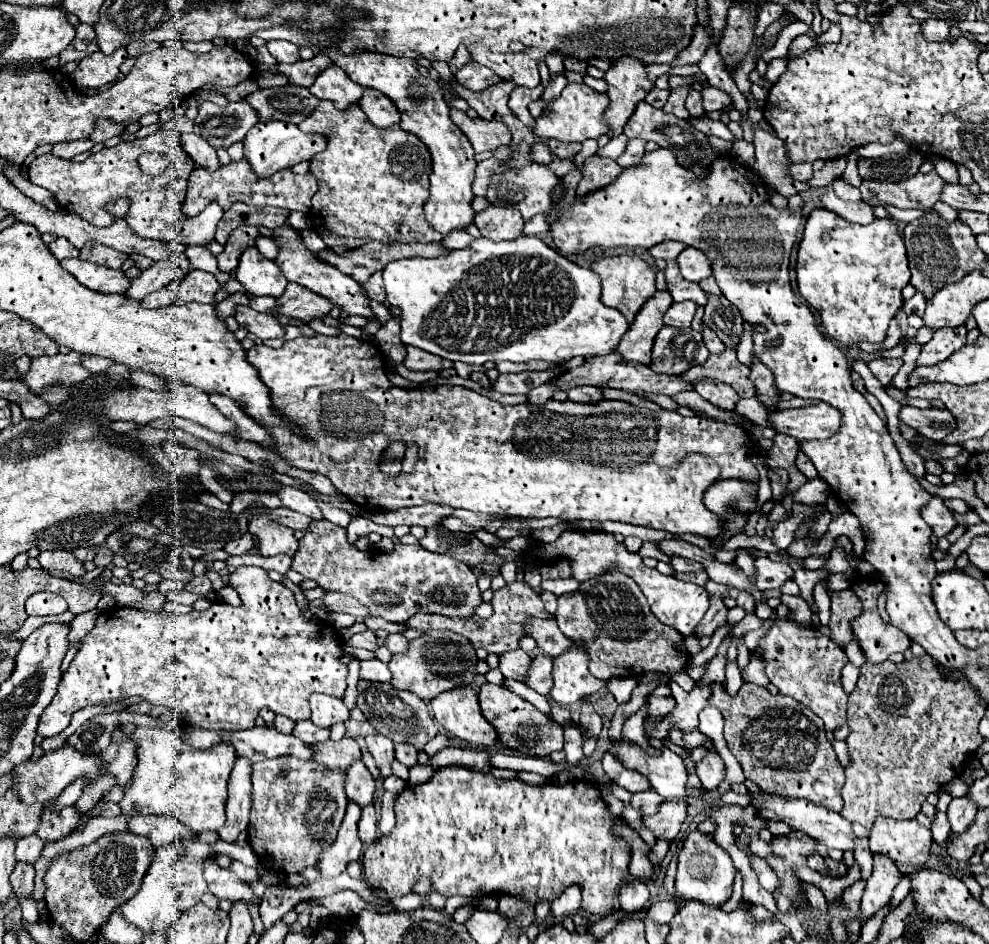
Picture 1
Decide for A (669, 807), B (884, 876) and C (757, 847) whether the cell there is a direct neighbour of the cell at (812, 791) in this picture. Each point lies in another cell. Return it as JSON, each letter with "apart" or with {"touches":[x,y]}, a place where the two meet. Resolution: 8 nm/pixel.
{"A":"apart","B":"apart","C":"apart"}

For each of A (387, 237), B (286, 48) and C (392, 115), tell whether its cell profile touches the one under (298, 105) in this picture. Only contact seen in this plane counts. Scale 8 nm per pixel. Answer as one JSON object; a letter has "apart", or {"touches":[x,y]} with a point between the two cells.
{"A":{"touches":[311,112]},"B":"apart","C":"apart"}

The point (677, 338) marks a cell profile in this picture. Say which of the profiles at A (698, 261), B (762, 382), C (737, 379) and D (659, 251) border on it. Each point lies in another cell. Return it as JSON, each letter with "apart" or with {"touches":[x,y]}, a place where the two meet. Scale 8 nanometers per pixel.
{"A":"apart","B":"apart","C":{"touches":[696,365]},"D":"apart"}

